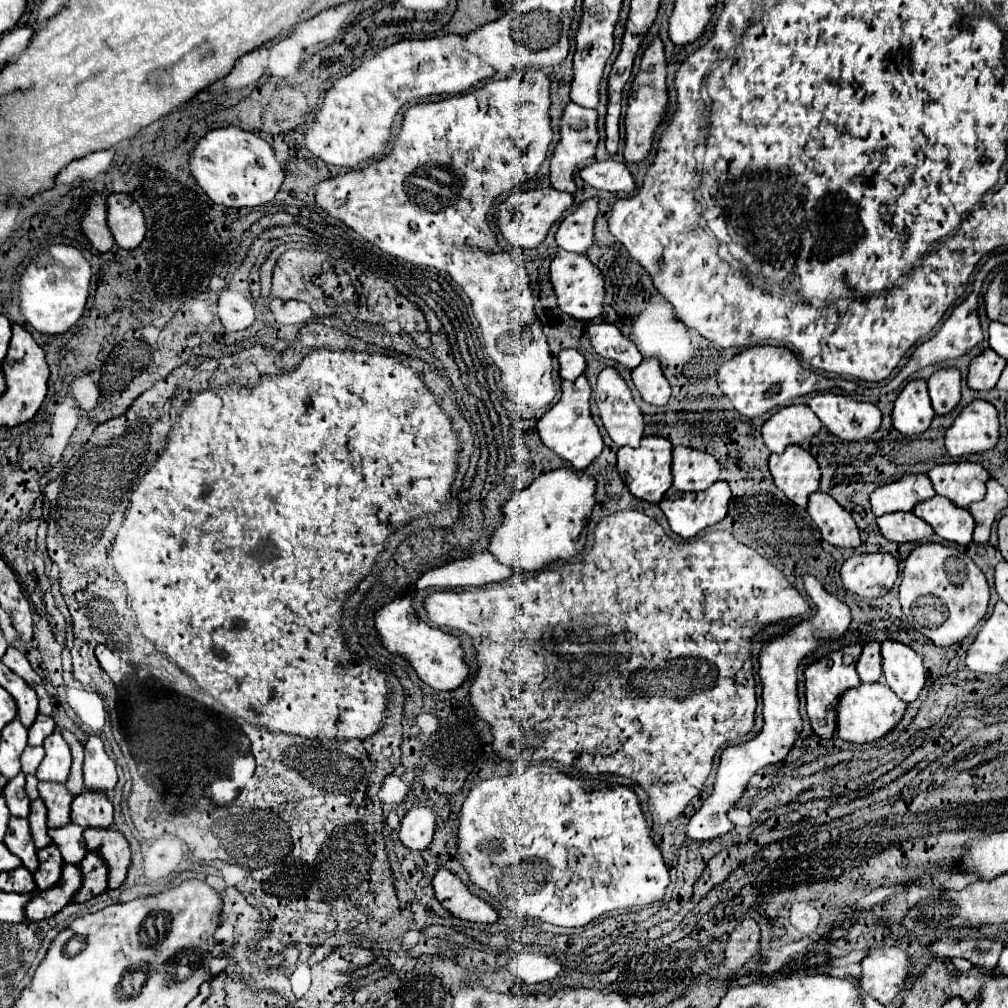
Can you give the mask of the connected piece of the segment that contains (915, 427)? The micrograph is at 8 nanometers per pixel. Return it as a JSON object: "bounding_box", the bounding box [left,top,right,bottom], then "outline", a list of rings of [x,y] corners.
{"bounding_box":[893,378,935,436],"outline":[[[917,378],[907,382],[907,386],[897,394],[893,406],[893,426],[903,436],[915,436],[929,428],[935,412],[927,394],[927,382]]]}

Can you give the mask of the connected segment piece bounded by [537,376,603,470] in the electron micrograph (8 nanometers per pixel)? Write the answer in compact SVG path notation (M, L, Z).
M579 376L575 382L563 382L561 400L551 410L547 410L537 424L543 444L563 460L571 462L577 470L585 470L603 450L603 438L589 410L589 394L591 388L585 376Z

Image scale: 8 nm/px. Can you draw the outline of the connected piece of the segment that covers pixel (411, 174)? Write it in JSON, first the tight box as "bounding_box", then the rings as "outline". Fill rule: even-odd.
{"bounding_box":[315,70,553,408],"outline":[[[523,70],[511,78],[487,82],[471,94],[413,106],[405,112],[401,132],[395,136],[389,156],[363,170],[325,180],[315,188],[317,204],[333,218],[343,220],[365,240],[401,260],[437,268],[463,288],[473,302],[473,314],[481,326],[485,350],[499,366],[501,380],[507,390],[529,408],[545,408],[553,402],[553,360],[543,326],[535,314],[527,270],[517,264],[509,252],[499,248],[497,238],[487,224],[487,212],[501,194],[509,194],[513,188],[529,182],[547,158],[553,140],[549,90],[551,82],[541,70]]]}

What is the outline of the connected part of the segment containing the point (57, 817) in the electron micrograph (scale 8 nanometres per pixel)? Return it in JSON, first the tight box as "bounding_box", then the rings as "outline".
{"bounding_box":[39,782,73,828],"outline":[[[39,782],[39,796],[47,806],[47,826],[49,828],[61,828],[71,822],[71,800],[73,794],[67,790],[65,784],[57,782]]]}

